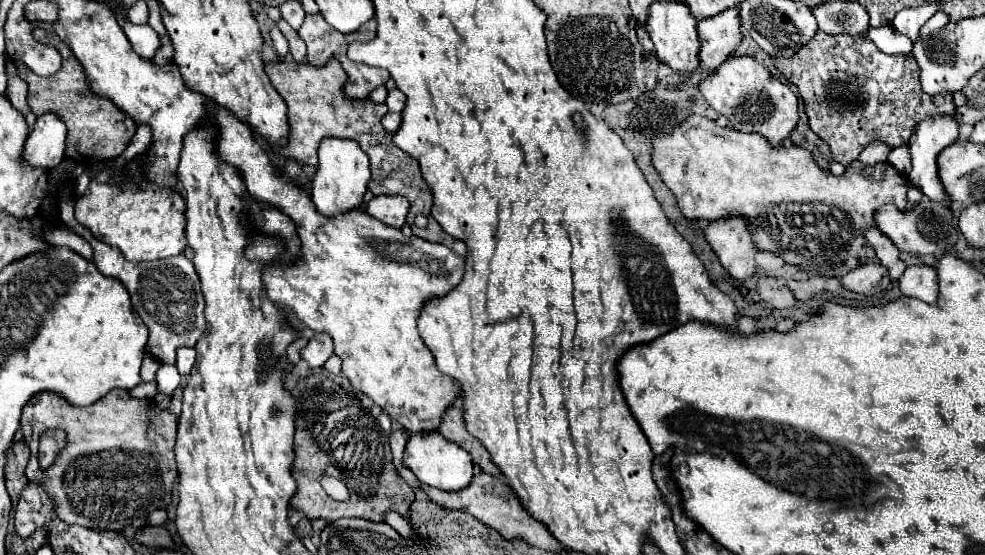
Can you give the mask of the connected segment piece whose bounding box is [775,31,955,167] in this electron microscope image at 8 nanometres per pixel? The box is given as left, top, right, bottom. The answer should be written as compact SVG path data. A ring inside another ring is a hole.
M817 31L817 35L813 37L813 41L809 41L805 47L801 47L793 57L789 57L789 59L785 59L785 57L775 57L775 67L777 67L777 71L779 71L789 83L793 83L793 85L797 87L797 91L799 91L803 103L805 103L805 113L807 113L807 117L809 117L809 127L811 127L811 131L813 131L815 135L819 135L819 137L829 145L833 161L839 161L839 163L845 165L845 167L847 167L851 161L855 161L857 155L859 155L869 143L873 143L873 141L881 141L881 143L889 145L891 149L901 147L901 145L907 145L907 143L909 143L909 137L911 137L911 133L915 131L915 125L921 121L921 117L927 117L927 115L931 117L933 113L949 113L949 115L955 113L955 103L953 103L953 95L951 95L951 93L927 95L927 93L921 89L921 83L919 83L919 69L917 69L917 63L913 61L911 55L887 55L887 53L883 53L883 51L877 49L877 45L869 39L867 33L865 33L865 35L827 35L827 33L823 33L823 31Z

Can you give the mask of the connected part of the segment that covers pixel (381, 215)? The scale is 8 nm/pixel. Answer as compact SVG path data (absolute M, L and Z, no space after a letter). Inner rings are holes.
M379 195L367 203L367 211L385 225L401 229L409 211L409 201L399 195Z

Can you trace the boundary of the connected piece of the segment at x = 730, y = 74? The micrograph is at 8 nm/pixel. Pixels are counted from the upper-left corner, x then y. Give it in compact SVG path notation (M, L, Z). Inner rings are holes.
M731 57L711 77L707 77L699 89L707 103L729 119L733 129L745 133L761 133L771 141L771 147L783 145L799 123L797 95L751 57ZM761 109L769 111L761 113Z

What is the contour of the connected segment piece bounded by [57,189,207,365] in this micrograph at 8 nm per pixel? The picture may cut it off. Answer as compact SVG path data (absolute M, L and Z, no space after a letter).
M63 189L59 193L59 219L73 229L75 233L83 235L95 251L95 265L97 269L101 269L101 273L105 273L107 277L115 277L119 279L125 289L131 295L131 303L133 309L141 315L143 323L149 327L149 341L147 341L147 353L157 357L161 363L167 365L175 365L177 361L177 349L179 347L193 347L199 337L205 333L207 329L207 319L205 319L205 297L201 291L201 279L193 267L193 263L183 257L169 257L163 261L153 261L153 263L131 263L125 261L125 257L121 255L119 249L109 247L101 241L97 241L95 237L91 237L91 233L79 225L73 217L73 191L71 189Z

